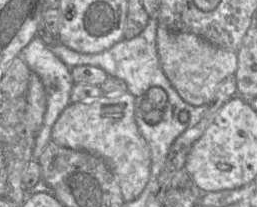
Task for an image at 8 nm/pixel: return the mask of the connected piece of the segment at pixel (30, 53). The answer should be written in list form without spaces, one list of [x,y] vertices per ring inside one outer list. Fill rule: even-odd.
[[[35,36],[29,44],[20,51],[19,56],[26,62],[30,70],[39,76],[47,96],[47,108],[43,124],[35,136],[35,144],[32,153],[33,159],[38,160],[47,144],[52,140],[51,130],[54,123],[62,111],[71,103],[70,95],[75,82],[71,74],[71,68],[54,55],[39,36]]]

